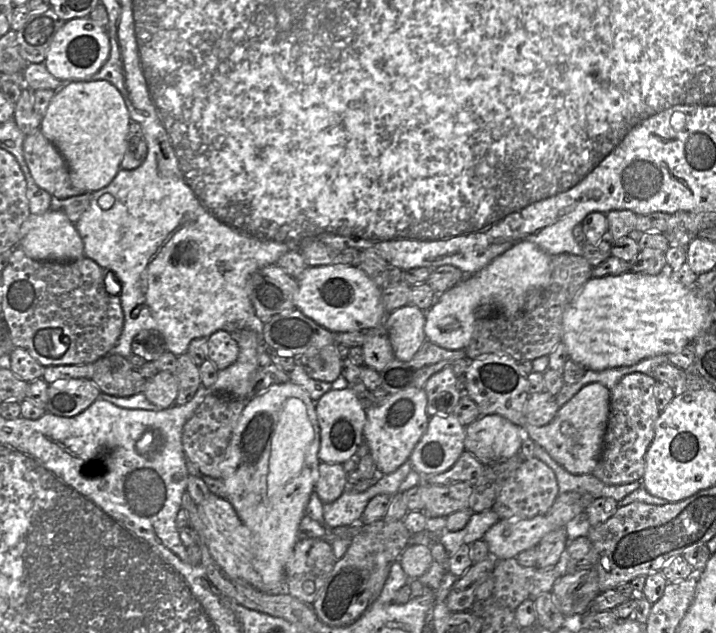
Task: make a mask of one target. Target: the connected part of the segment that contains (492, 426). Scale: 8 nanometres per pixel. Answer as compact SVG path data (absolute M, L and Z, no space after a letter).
M481 415L465 427L465 450L481 463L494 465L520 453L527 432L501 415Z

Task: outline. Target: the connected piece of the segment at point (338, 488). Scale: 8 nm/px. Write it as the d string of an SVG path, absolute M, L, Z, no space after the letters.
M321 462L314 491L323 504L334 502L347 489L347 473L342 464Z

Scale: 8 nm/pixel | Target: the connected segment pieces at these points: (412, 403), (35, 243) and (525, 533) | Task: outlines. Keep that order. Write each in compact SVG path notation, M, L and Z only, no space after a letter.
M411 388L389 394L384 402L374 404L366 410L367 420L363 439L369 446L376 467L383 475L395 472L405 463L423 436L429 422L427 396L424 389Z
M48 210L43 214L31 214L20 230L18 246L31 259L39 261L73 262L84 257L84 244L74 223L59 211Z
M546 515L529 519L498 520L484 535L490 555L497 560L516 557L520 552L536 547L550 531L559 528Z

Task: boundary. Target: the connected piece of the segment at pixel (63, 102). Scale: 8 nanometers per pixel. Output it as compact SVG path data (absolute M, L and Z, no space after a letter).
M72 81L60 91L55 91L46 113L42 118L40 131L59 150L69 169L71 187L96 192L108 186L121 169L126 149L126 136L131 122L128 108L119 90L110 82Z

